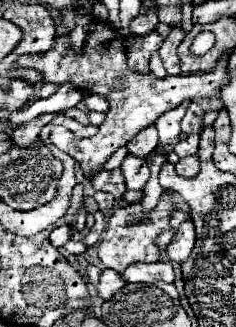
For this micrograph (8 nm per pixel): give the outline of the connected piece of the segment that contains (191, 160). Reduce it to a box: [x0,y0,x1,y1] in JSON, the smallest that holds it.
[176,155,200,177]

